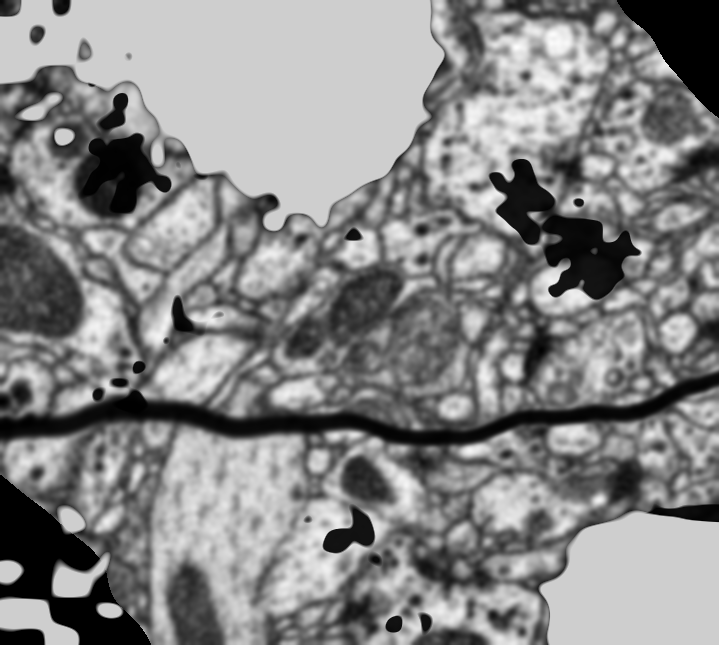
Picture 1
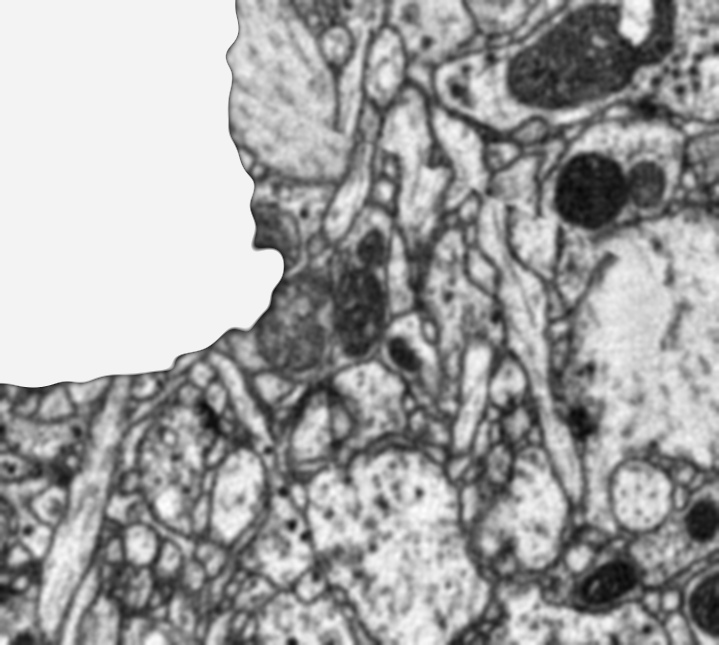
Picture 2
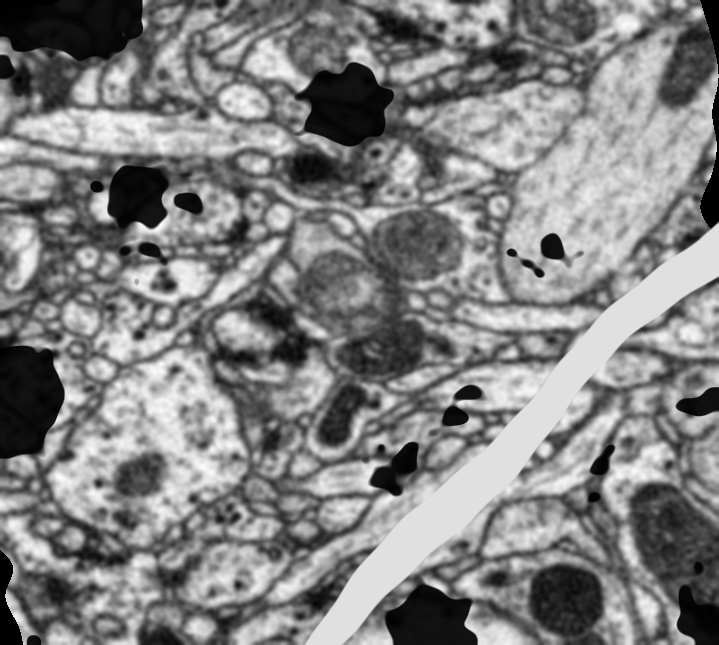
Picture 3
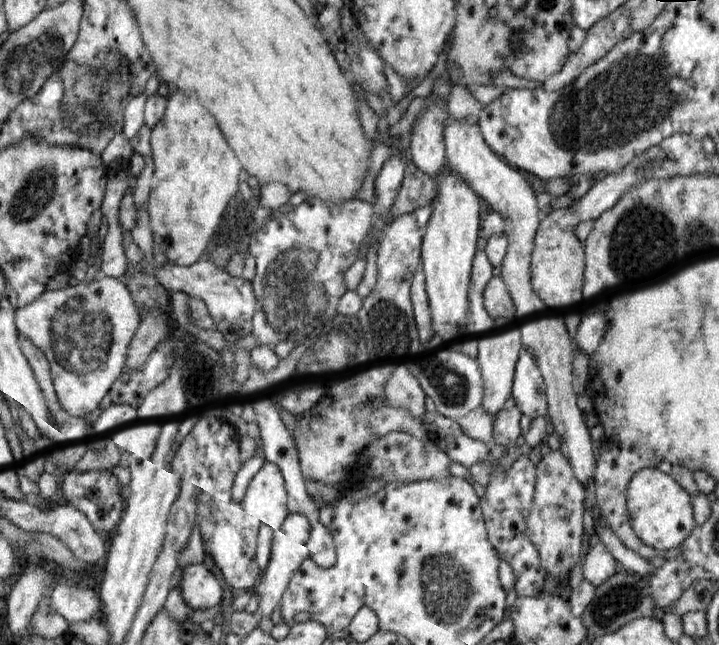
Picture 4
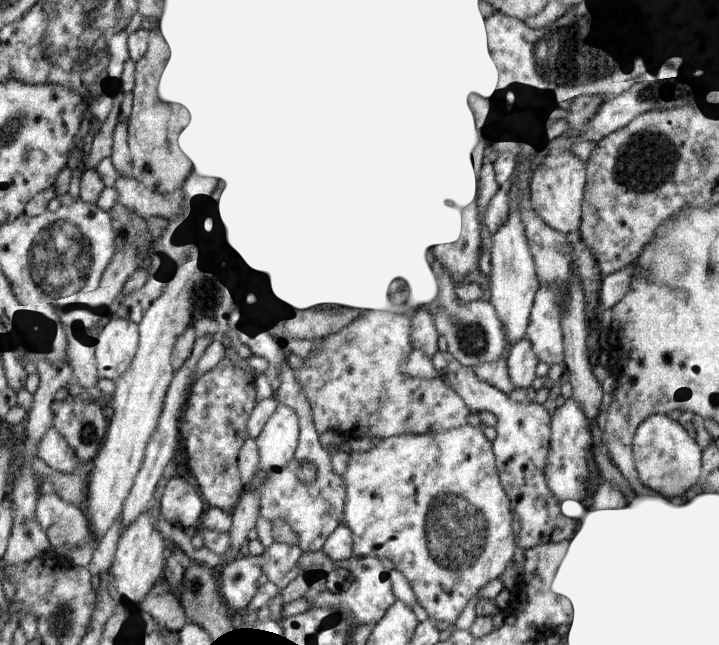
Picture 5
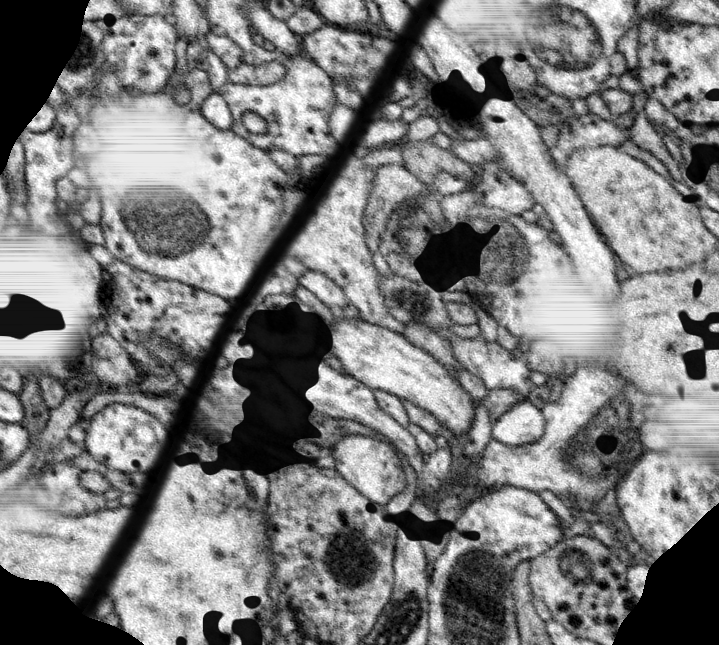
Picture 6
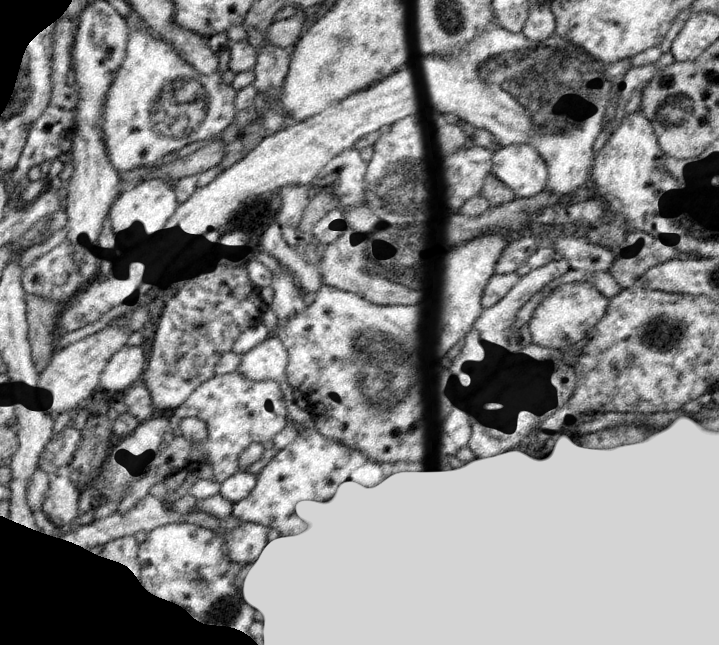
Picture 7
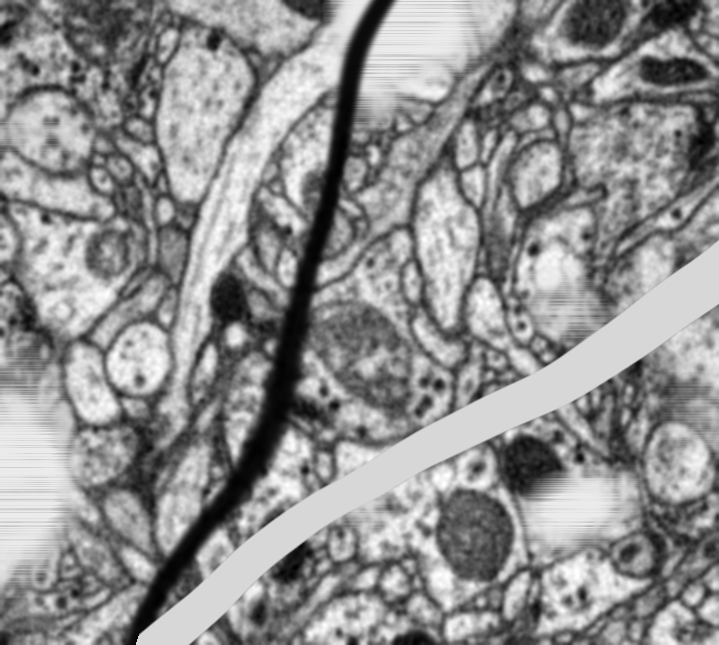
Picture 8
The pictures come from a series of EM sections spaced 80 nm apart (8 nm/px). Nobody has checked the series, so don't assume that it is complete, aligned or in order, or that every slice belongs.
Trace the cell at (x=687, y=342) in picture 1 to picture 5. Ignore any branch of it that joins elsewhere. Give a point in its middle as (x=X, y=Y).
(x=182, y=505)

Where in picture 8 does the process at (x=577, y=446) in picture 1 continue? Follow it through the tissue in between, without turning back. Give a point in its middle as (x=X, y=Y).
(x=138, y=360)

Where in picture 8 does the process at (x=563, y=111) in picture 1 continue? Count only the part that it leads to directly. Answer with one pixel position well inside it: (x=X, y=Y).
(x=458, y=519)

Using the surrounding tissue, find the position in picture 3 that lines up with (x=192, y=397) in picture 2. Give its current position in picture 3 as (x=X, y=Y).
(x=251, y=204)

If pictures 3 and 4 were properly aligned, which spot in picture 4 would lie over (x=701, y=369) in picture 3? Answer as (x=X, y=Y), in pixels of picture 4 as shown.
(x=444, y=50)

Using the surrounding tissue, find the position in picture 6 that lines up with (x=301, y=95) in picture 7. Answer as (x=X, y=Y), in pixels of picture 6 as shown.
(x=582, y=160)

